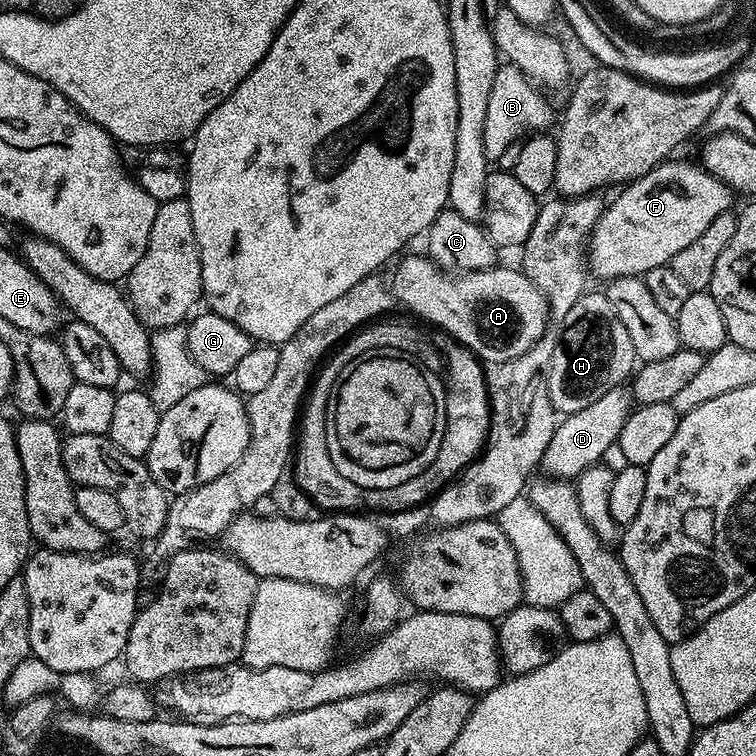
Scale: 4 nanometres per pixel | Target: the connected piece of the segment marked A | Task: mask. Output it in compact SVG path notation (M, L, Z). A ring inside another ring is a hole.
M405 255L400 265L392 272L390 291L397 301L400 300L416 316L437 324L451 339L459 340L468 349L475 352L481 361L489 365L504 364L510 358L518 358L542 338L542 334L550 326L548 299L530 282L530 278L519 267L503 268L497 266L481 272L462 272L453 274L440 268L427 255Z

